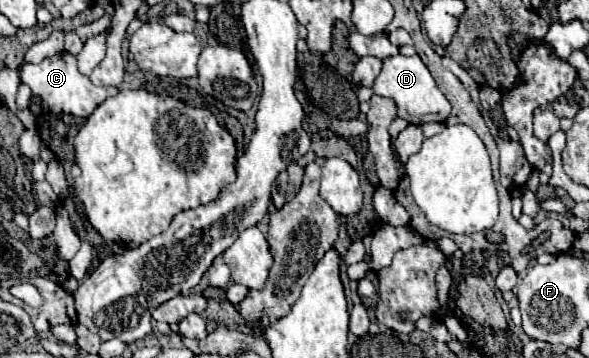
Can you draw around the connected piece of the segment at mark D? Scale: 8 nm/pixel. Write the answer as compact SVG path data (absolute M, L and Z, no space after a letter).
M396 55L396 57L386 59L382 73L374 81L372 89L374 89L376 95L392 99L398 107L398 117L406 119L408 123L414 123L414 125L422 125L422 123L428 123L428 121L444 123L450 117L448 99L436 87L430 71L426 69L426 65L422 63L422 59L418 55L412 55L412 57Z

